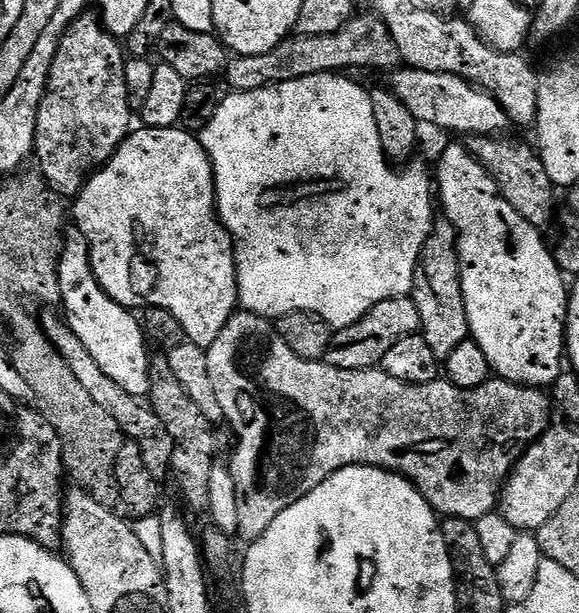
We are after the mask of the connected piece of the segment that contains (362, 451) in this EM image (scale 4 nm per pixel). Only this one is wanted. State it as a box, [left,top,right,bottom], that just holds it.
[207,310,554,542]

